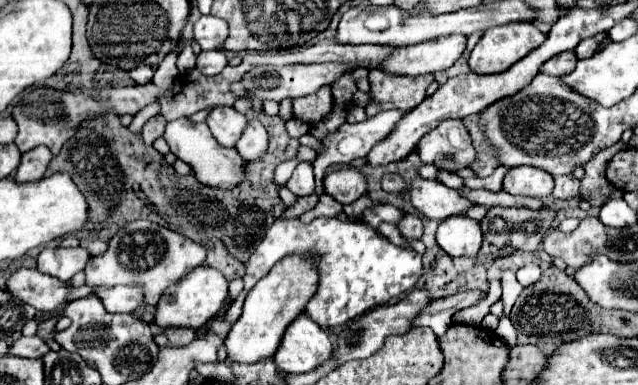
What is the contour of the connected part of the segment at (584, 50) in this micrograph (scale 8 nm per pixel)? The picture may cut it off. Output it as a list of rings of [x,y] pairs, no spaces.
[[[599,33],[599,35],[593,35],[591,39],[581,41],[581,43],[575,47],[577,57],[579,57],[579,59],[587,59],[587,57],[591,57],[591,55],[599,49],[599,45],[603,43],[603,39],[605,39],[605,37],[607,37],[607,33]]]

